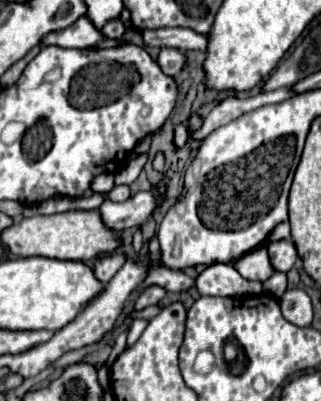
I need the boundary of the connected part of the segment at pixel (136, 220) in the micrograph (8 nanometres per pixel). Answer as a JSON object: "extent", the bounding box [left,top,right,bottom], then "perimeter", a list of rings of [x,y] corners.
{"extent":[98,186,164,232],"perimeter":[[[160,186],[154,192],[138,192],[132,198],[128,198],[128,202],[120,202],[120,204],[104,198],[104,202],[98,208],[100,218],[106,228],[112,228],[116,232],[138,228],[146,224],[146,220],[154,214],[156,206],[164,200],[162,192],[164,186]]]}

